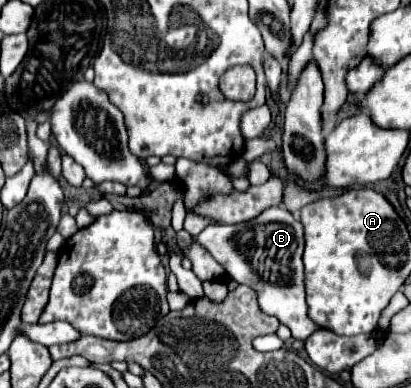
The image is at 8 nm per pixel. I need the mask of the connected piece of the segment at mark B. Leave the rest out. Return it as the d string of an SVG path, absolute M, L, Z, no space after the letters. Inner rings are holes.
M269 207L247 223L207 225L193 239L225 267L231 279L249 285L255 291L259 309L287 325L293 339L305 341L319 329L319 325L309 317L305 301L305 271L301 261L303 225L291 213L283 211L283 207Z

